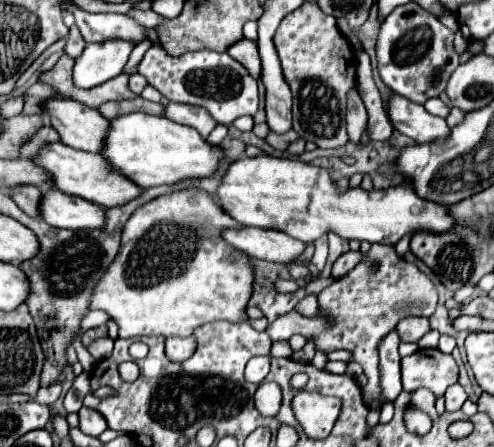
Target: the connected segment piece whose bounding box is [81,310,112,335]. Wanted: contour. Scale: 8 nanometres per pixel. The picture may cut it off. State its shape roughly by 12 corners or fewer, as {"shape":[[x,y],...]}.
{"shape":[[101,310],[90,311],[81,323],[85,331],[105,325],[112,318]]}

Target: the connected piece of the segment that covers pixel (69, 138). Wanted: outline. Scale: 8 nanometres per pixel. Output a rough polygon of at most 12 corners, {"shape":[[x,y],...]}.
{"shape":[[47,101],[65,145],[103,153],[109,119],[79,101]]}

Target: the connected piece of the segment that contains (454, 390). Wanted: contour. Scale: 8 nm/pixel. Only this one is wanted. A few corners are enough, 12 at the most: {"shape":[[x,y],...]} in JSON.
{"shape":[[459,383],[445,393],[447,411],[459,411],[467,399]]}

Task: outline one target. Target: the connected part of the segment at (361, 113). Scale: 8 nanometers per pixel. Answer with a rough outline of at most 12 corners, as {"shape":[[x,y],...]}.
{"shape":[[357,89],[347,95],[347,133],[359,143],[367,111]]}

